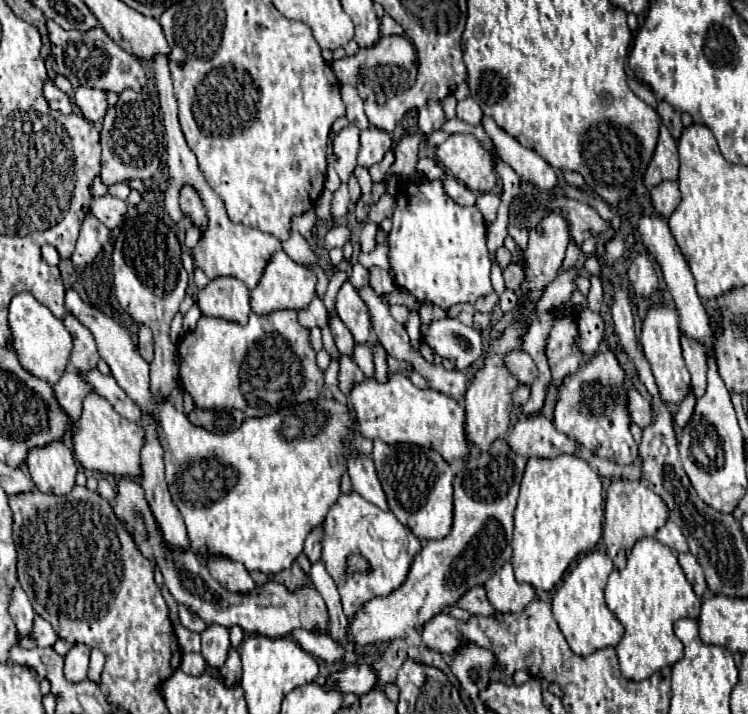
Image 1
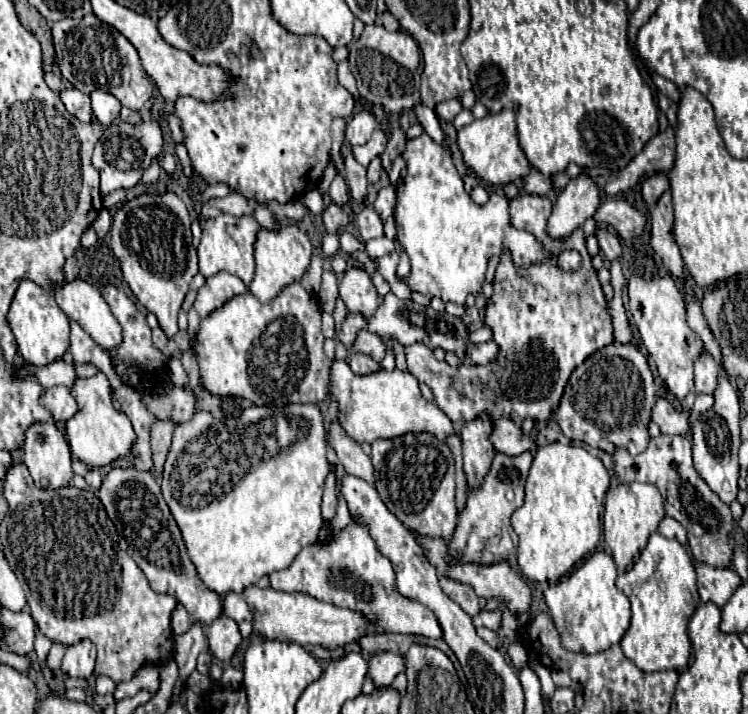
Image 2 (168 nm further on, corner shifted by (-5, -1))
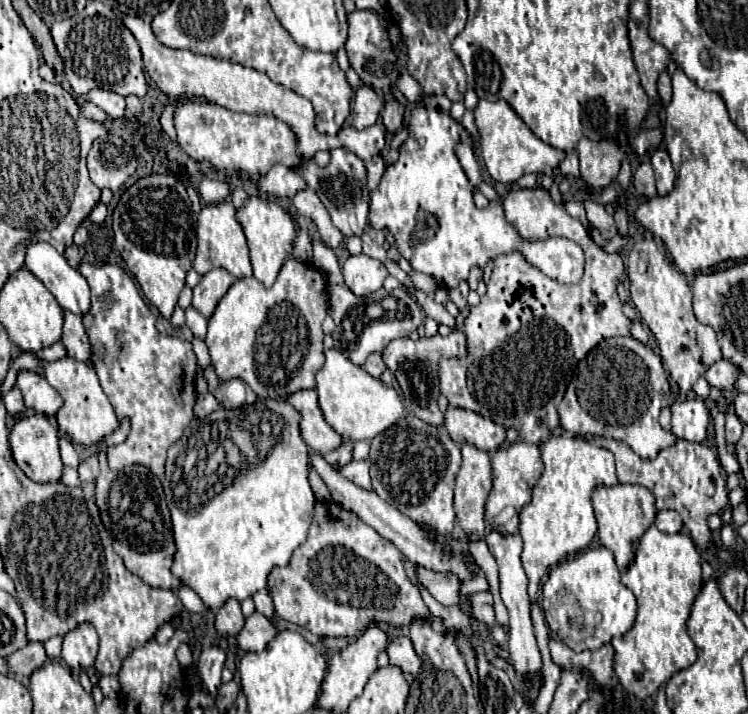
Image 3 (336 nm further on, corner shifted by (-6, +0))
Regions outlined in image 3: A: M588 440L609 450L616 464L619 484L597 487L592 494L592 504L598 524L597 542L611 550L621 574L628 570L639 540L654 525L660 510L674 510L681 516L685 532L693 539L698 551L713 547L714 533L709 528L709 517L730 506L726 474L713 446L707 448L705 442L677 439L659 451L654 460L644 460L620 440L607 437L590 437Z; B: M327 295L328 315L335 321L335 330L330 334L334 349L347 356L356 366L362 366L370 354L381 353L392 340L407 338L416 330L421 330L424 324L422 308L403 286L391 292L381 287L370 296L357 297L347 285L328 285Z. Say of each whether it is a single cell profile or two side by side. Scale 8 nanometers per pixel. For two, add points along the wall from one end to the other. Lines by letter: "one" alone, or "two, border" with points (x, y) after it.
A: two, border (619, 483), (637, 483), (640, 486), (646, 487), (654, 496), (654, 505), (658, 510)
B: one

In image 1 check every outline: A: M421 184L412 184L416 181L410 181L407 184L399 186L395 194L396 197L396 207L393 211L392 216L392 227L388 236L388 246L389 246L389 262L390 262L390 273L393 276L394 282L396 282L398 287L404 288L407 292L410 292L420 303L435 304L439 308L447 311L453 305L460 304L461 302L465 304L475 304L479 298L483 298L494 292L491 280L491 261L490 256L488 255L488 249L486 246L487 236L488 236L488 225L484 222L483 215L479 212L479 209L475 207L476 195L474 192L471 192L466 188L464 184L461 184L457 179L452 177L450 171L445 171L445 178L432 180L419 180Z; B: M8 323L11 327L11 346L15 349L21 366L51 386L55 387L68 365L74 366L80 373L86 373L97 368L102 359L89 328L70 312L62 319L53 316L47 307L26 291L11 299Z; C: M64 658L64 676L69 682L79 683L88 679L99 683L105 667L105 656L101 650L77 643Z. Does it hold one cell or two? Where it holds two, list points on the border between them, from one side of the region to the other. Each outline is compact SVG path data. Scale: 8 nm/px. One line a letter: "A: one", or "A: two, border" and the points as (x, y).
A: two, border (441, 181), (442, 190), (450, 199), (460, 205), (474, 205)
B: two, border (62, 319), (62, 323), (71, 338), (72, 346), (68, 358), (70, 364)
C: two, border (90, 647), (87, 668), (88, 678)

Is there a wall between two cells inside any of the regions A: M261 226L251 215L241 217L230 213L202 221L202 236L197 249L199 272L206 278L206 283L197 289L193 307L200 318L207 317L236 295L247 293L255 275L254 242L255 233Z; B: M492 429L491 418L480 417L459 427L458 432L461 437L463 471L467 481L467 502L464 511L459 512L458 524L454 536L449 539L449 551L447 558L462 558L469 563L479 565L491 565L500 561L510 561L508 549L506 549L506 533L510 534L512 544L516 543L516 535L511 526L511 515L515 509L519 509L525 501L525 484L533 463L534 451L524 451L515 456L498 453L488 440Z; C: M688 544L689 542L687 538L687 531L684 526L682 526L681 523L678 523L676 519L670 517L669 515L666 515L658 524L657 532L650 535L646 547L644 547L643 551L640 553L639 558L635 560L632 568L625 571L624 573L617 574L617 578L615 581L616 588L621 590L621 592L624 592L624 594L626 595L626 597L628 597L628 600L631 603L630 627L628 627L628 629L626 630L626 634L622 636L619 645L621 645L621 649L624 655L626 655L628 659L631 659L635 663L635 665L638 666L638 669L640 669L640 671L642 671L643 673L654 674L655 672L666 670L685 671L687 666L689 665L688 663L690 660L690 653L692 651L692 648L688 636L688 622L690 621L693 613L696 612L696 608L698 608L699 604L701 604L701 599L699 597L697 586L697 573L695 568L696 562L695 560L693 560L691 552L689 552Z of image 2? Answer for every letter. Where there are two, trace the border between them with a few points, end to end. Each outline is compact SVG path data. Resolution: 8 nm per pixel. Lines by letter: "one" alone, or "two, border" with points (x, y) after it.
A: two, border (206, 278), (219, 270), (226, 270), (235, 274), (248, 286)
B: two, border (496, 451), (490, 468), (481, 484), (467, 492)
C: two, border (657, 532), (660, 532), (667, 538), (675, 538), (687, 546)

